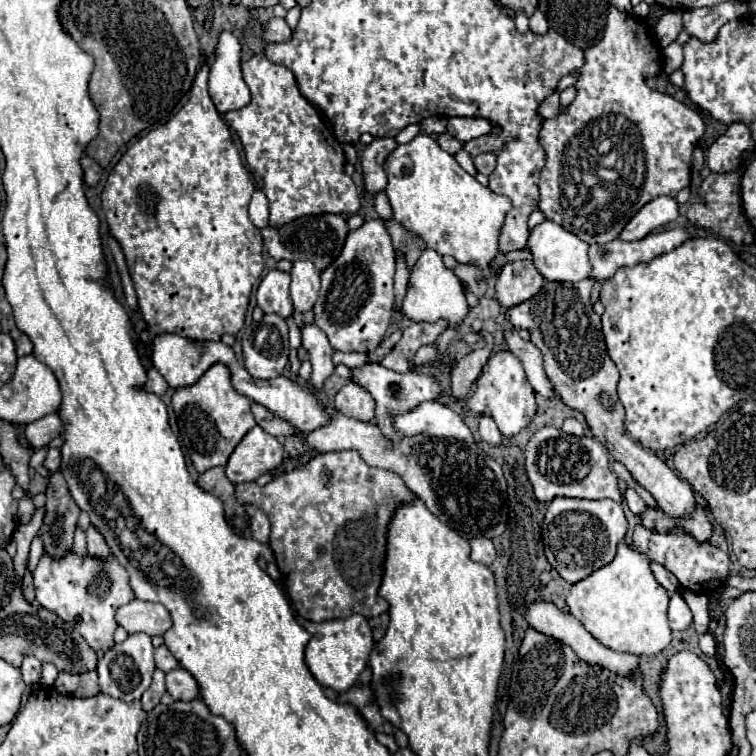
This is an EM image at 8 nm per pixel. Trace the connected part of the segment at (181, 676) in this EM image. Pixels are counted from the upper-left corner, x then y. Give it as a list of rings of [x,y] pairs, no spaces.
[[[175,668],[167,674],[167,692],[175,700],[183,700],[183,702],[191,702],[201,696],[197,680],[185,668]]]

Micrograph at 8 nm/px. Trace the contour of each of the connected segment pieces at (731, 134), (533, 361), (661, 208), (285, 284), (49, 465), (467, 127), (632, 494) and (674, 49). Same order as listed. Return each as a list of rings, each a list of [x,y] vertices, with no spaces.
[[[731,124],[727,132],[717,138],[707,150],[707,166],[711,172],[729,172],[739,166],[739,158],[747,148],[755,148],[747,124]]]
[[[515,328],[505,330],[505,342],[507,342],[507,350],[521,360],[533,390],[539,392],[541,396],[555,396],[551,382],[547,380],[547,376],[543,372],[543,358],[539,356],[539,350],[531,342],[521,340]]]
[[[659,196],[651,202],[647,202],[621,230],[619,240],[643,240],[649,232],[667,226],[677,218],[677,202],[669,196]]]
[[[271,270],[257,288],[257,306],[269,314],[277,314],[281,318],[289,318],[293,314],[293,302],[289,296],[291,276],[289,272]]]
[[[51,448],[47,458],[45,458],[45,468],[49,472],[55,472],[59,468],[59,464],[61,464],[61,450],[59,448]]]
[[[449,118],[447,132],[461,142],[469,142],[491,132],[491,122],[483,118]]]
[[[627,486],[627,490],[625,490],[625,502],[627,502],[627,506],[629,506],[629,510],[633,512],[633,514],[641,514],[643,510],[645,510],[645,502],[643,502],[643,498],[635,492],[635,488],[633,486]]]
[[[673,42],[673,44],[669,44],[669,46],[663,50],[663,70],[665,70],[667,74],[671,74],[671,72],[675,72],[681,64],[683,64],[683,48],[681,48],[677,42]]]

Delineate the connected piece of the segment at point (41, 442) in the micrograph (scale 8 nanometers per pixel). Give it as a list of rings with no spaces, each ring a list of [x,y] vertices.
[[[59,412],[47,414],[31,424],[25,426],[25,440],[29,442],[29,446],[33,450],[49,444],[55,436],[59,436],[63,432],[63,420],[59,416]]]

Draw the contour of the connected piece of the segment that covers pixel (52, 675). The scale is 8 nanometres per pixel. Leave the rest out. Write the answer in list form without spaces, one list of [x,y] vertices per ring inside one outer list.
[[[43,664],[43,672],[41,672],[41,684],[43,686],[53,686],[55,678],[57,678],[59,670],[53,664]]]

